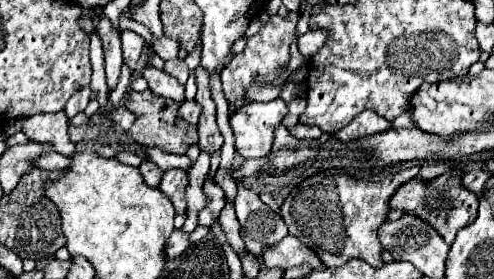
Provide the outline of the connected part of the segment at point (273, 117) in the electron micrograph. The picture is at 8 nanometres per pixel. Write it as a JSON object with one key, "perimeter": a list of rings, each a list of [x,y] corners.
{"perimeter":[[[283,99],[269,103],[247,103],[231,115],[231,129],[235,133],[235,149],[245,159],[259,159],[271,153],[273,131],[281,125],[287,113]]]}

